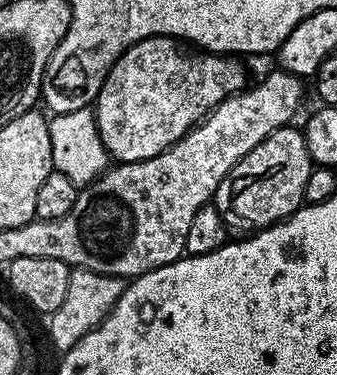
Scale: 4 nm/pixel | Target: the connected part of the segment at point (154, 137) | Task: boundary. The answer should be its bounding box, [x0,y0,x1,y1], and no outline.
[92,36,247,164]

